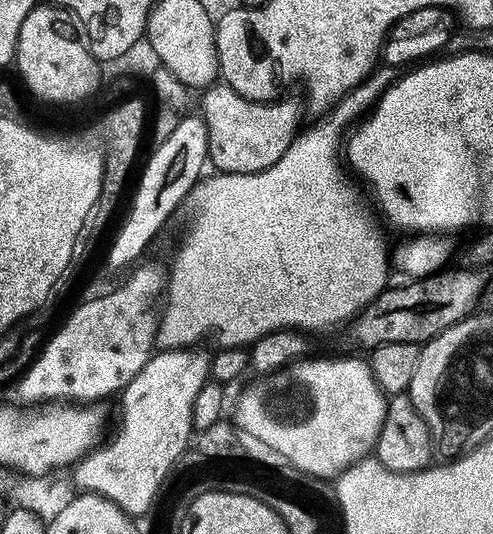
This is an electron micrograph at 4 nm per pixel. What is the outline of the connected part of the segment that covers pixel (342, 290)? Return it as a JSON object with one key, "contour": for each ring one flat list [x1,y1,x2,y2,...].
{"contour":[[383,66,377,67,358,87,349,90,333,108,323,113,317,119,320,120,317,124,310,125,308,129,305,127,293,140,291,146,286,150,286,154,282,154,282,158,278,158,278,162,274,162,274,166,250,174,234,174,233,172,212,174,216,176,208,174,193,186,190,193,192,225,189,226,188,233,185,234,184,241,181,242,180,249,177,250,176,257,172,260,172,272,170,268,167,273,166,303,163,305,157,336,154,339,157,345,160,344,161,349,190,348,199,345,203,341,200,340,203,336,213,336,220,348,248,346,265,336,266,333,274,331,328,328,331,324,342,323,343,320,351,321,374,297,379,296,385,288,389,287,390,248,389,245,384,245,384,236,380,233,380,228,376,225,376,220,372,217,367,202,356,193,355,186,344,177,346,168,342,163,342,141,345,139,346,129,349,125,365,110,371,109,380,99,381,94,393,83,394,75,392,76,391,70,383,68]]}

